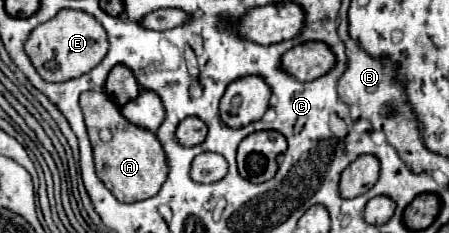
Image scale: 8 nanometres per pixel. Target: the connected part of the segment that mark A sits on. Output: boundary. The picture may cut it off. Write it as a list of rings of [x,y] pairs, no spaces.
[[[87,91],[81,95],[81,109],[89,131],[97,177],[103,185],[125,203],[155,197],[169,175],[167,155],[157,135],[145,127],[133,125],[121,113],[121,107],[105,91]]]

